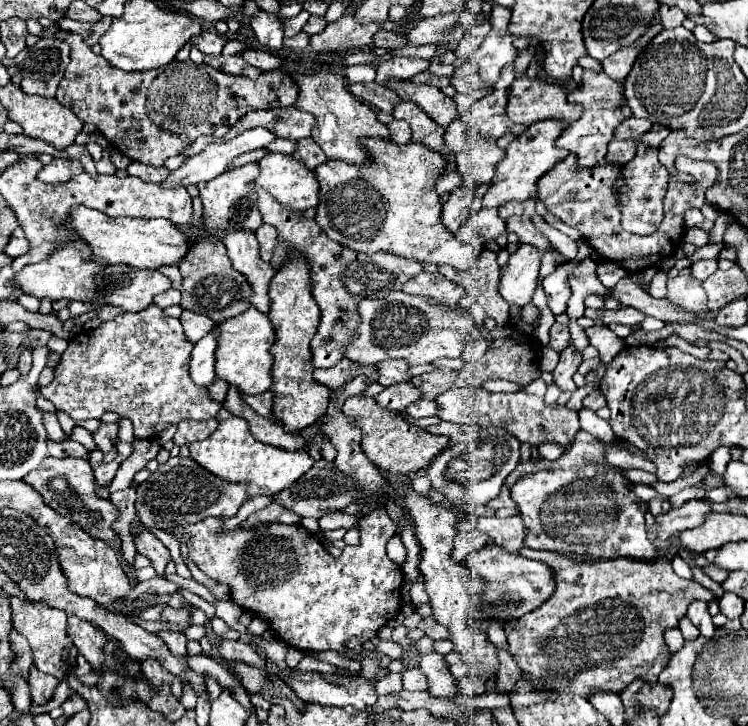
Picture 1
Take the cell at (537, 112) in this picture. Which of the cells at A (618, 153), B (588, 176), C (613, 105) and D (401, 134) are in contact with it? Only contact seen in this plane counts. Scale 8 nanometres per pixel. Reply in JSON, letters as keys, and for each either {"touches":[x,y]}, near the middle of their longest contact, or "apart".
{"A":"apart","B":"apart","C":{"touches":[575,103]},"D":"apart"}

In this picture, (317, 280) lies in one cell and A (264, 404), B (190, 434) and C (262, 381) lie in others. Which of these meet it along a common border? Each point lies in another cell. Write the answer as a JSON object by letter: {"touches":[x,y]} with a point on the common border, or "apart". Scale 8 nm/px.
{"A":"apart","B":"apart","C":"apart"}

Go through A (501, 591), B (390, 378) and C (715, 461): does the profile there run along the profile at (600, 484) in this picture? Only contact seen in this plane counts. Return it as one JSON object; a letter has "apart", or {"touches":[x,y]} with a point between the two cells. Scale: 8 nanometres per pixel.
{"A":{"touches":[503,548]},"B":"apart","C":"apart"}

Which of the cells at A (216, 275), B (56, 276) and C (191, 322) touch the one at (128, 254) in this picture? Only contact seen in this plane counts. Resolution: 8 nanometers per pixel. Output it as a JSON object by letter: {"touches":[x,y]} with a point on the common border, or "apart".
{"A":{"touches":[184,256]},"B":{"touches":[90,252]},"C":"apart"}

